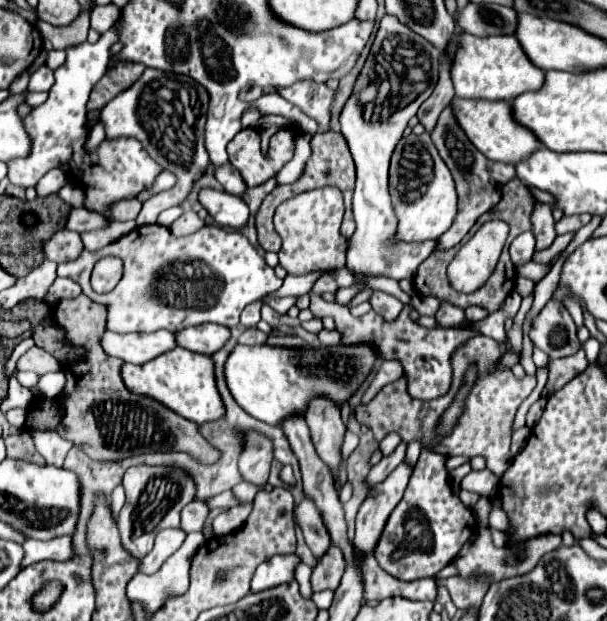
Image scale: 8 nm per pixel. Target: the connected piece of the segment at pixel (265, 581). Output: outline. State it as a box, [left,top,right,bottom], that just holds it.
[251,554,301,592]

